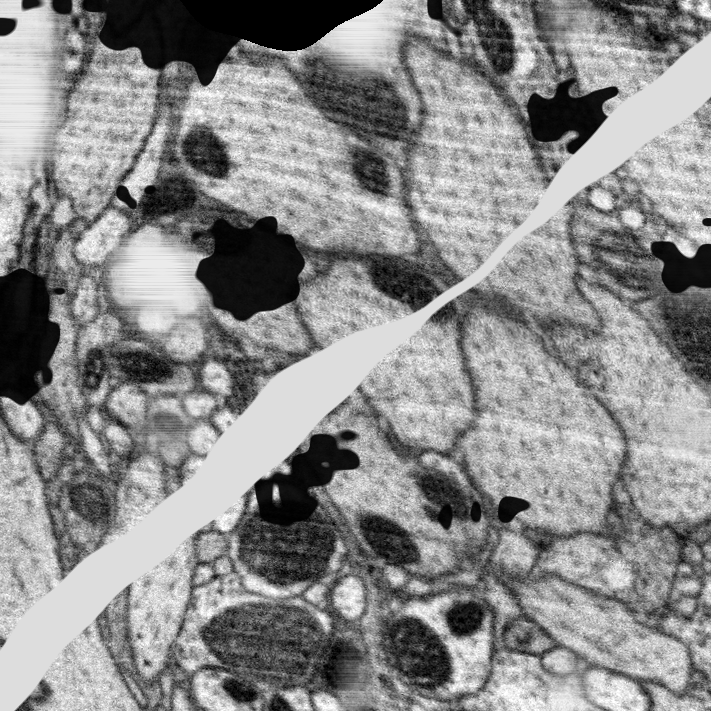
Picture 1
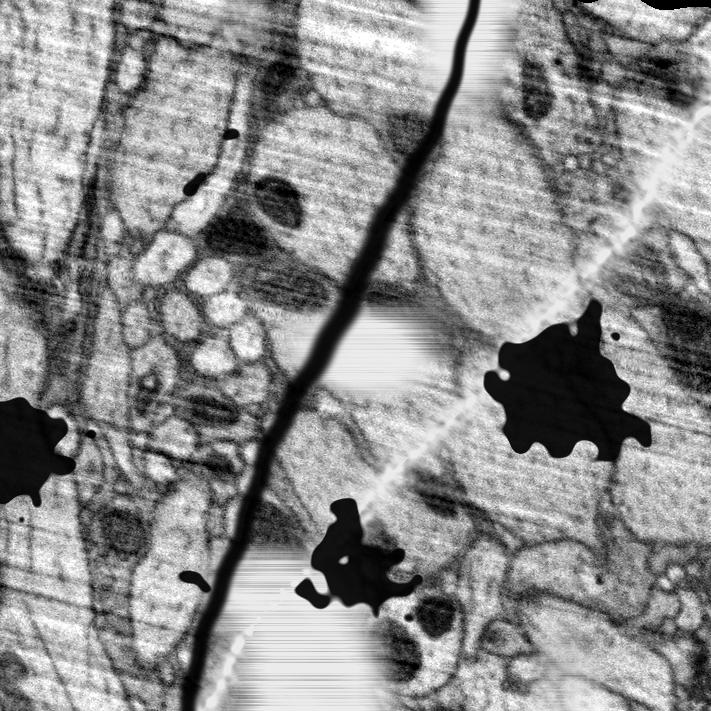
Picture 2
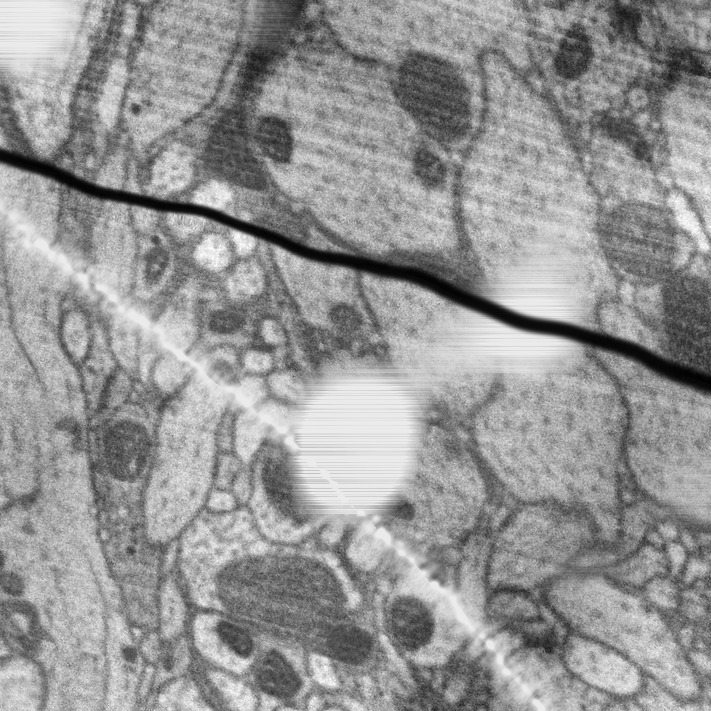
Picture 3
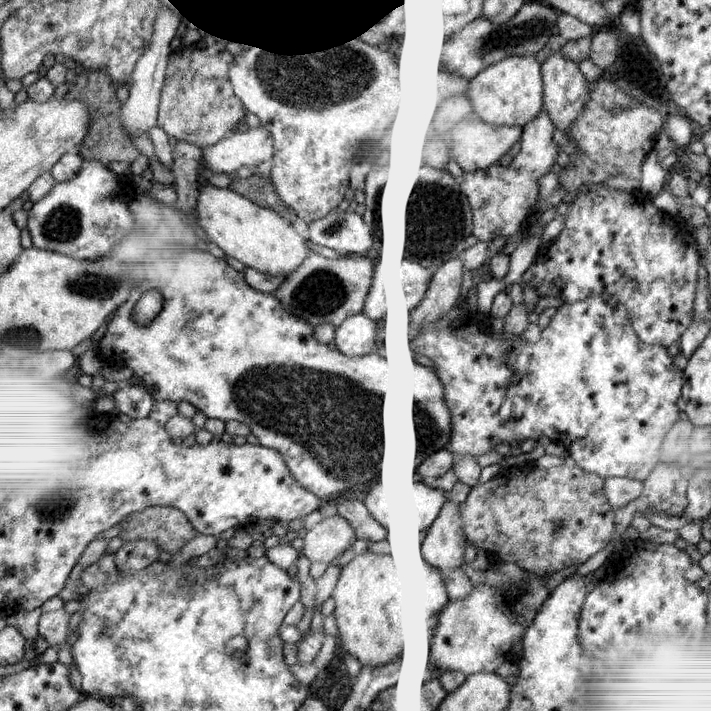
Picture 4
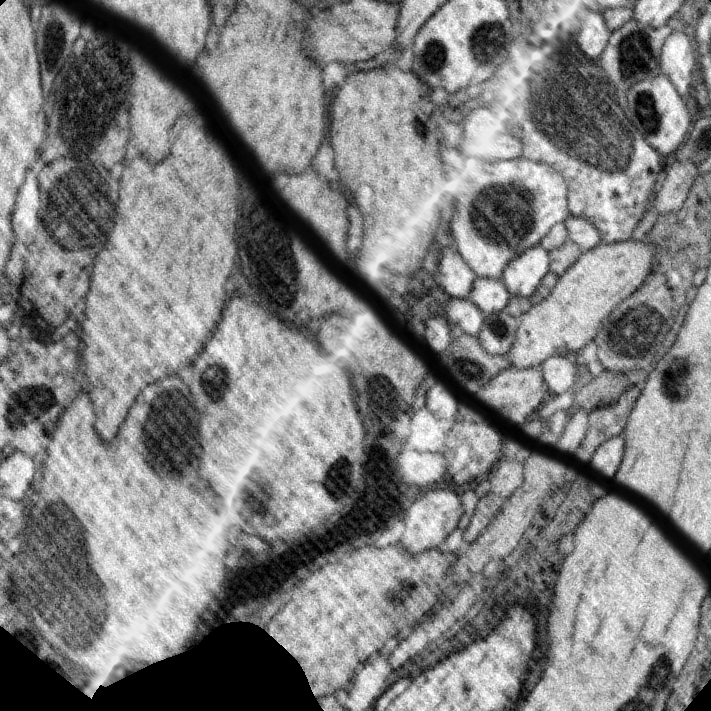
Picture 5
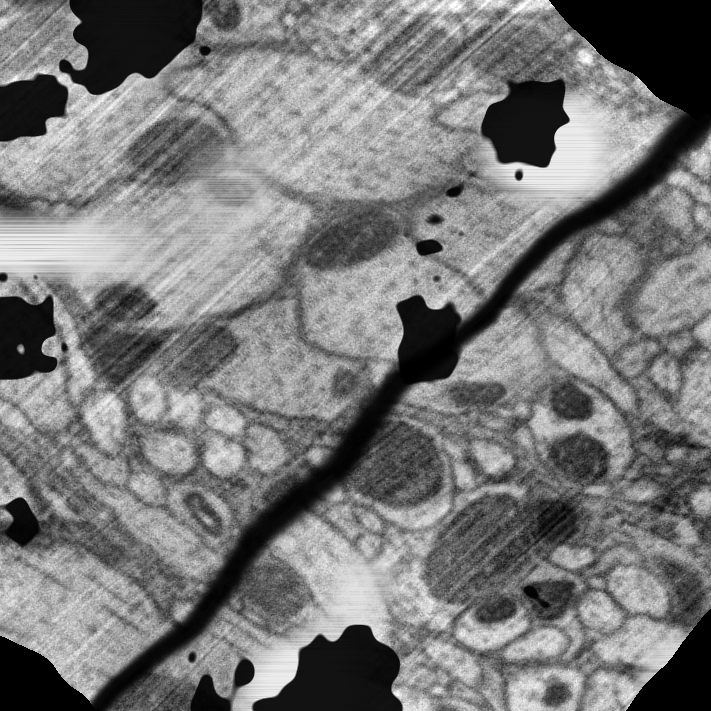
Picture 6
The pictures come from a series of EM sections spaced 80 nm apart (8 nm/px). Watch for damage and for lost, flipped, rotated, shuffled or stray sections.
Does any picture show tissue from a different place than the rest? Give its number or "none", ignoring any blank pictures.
4

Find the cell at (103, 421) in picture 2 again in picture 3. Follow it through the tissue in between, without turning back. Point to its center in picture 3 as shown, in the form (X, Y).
(116, 246)

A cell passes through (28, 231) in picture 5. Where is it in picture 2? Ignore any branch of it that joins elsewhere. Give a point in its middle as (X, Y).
(691, 262)

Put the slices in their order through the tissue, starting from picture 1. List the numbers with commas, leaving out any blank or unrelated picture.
1, 2, 6, 3, 5

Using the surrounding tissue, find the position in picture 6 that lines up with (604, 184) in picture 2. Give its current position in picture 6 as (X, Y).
(324, 8)

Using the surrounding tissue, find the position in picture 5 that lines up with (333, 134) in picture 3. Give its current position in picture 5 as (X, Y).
(289, 452)

